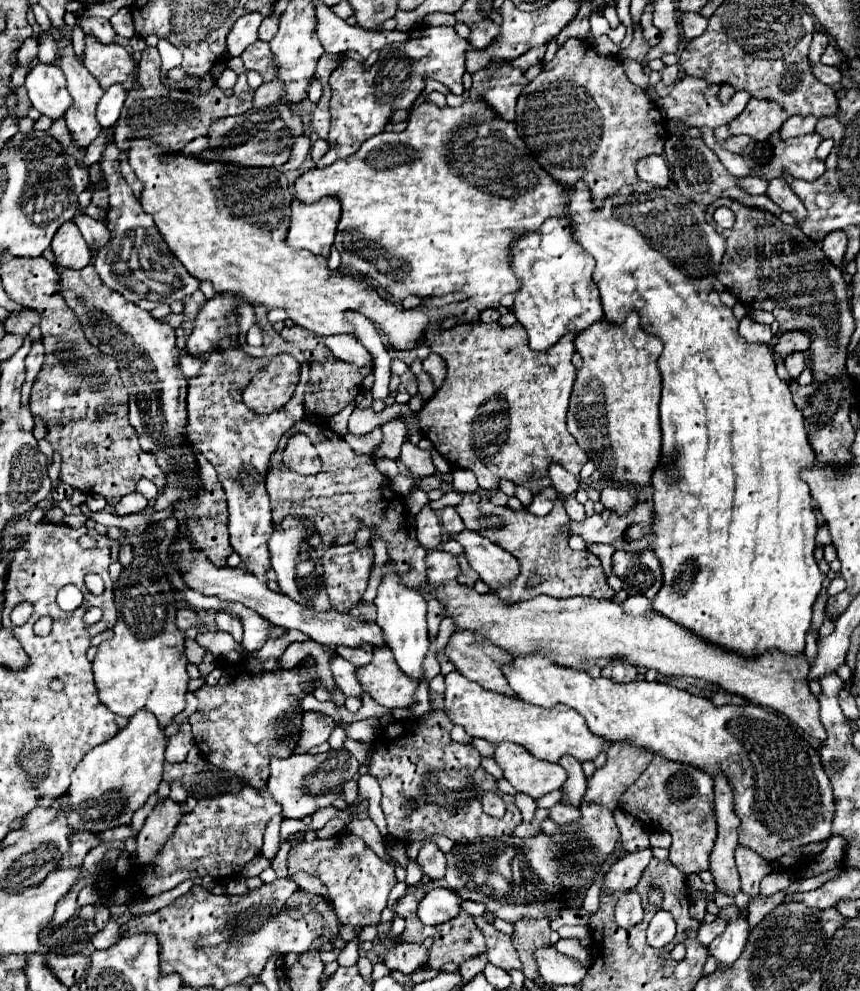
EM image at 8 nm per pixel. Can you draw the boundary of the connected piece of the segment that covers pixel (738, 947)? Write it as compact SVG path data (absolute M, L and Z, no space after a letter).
M725 905L719 909L719 919L727 921L725 931L713 939L709 945L709 953L717 959L719 965L731 965L743 951L743 945L749 937L749 923L741 917L741 909L733 905Z

